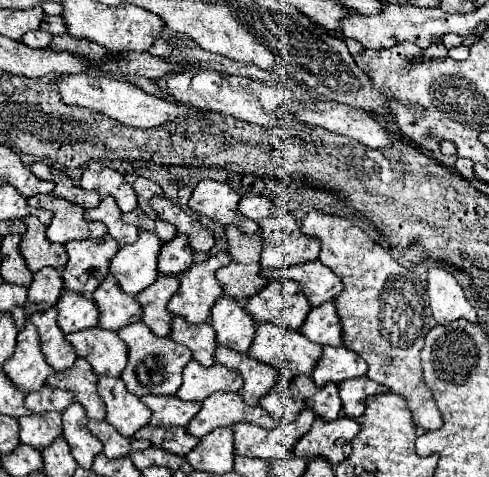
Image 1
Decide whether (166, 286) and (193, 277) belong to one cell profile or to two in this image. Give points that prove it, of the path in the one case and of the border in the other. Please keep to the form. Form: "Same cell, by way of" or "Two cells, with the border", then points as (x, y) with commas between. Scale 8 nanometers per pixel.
Two cells, with the border (173, 317), (173, 314), (168, 312), (167, 305), (179, 288), (179, 277)

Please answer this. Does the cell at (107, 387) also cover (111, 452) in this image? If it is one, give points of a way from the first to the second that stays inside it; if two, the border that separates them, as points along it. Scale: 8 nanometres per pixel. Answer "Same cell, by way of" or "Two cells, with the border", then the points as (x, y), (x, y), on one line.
Two cells, with the border (105, 419), (106, 422), (108, 424), (111, 424), (122, 436), (124, 436), (124, 438), (133, 439)

